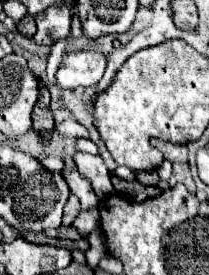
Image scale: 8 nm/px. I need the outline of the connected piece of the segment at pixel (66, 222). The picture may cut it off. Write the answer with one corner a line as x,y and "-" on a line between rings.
71,196
69,200
67,200
67,204
65,204
65,214
63,214
63,226
71,226
73,224
73,220
77,218
77,214
79,214
79,200
75,198
75,196

